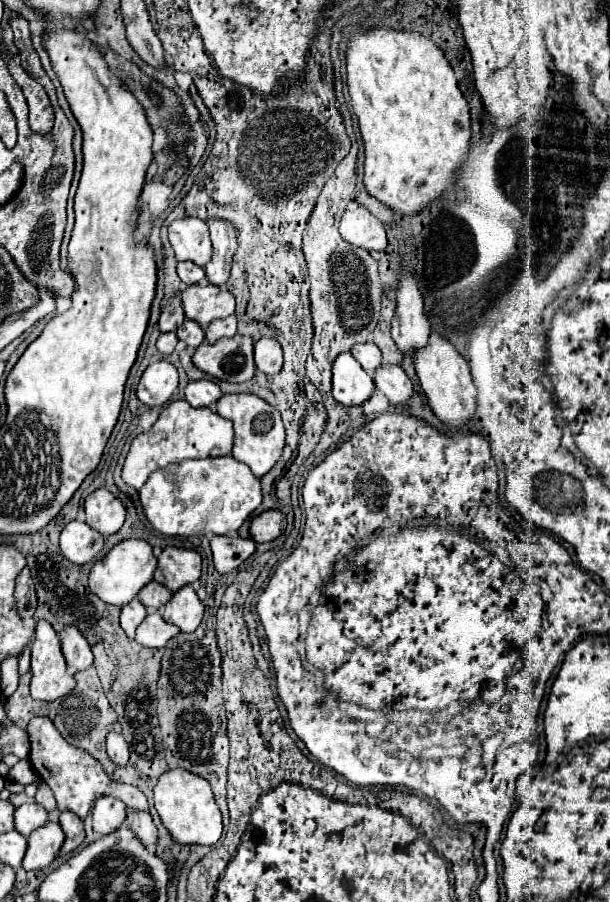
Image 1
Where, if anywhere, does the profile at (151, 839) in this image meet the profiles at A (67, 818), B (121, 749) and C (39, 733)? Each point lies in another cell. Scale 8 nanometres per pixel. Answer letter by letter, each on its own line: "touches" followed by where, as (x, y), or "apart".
A: apart
B: apart
C: touches (138, 810)

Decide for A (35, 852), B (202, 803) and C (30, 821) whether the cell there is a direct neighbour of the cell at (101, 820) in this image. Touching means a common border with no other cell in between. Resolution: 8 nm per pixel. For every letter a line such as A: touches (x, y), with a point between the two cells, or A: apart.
A: apart
B: apart
C: apart

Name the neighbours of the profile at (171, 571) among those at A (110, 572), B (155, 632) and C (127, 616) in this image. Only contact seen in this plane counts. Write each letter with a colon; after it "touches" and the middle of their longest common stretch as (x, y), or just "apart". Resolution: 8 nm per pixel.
A: touches (156, 565)
B: apart
C: apart

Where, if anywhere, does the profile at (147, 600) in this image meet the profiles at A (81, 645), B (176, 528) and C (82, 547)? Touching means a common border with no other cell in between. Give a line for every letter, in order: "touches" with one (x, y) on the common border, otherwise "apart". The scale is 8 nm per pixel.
A: apart
B: apart
C: apart

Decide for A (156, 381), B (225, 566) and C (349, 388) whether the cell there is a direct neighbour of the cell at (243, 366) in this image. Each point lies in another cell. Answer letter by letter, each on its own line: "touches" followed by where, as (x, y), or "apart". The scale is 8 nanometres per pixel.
A: apart
B: apart
C: apart

